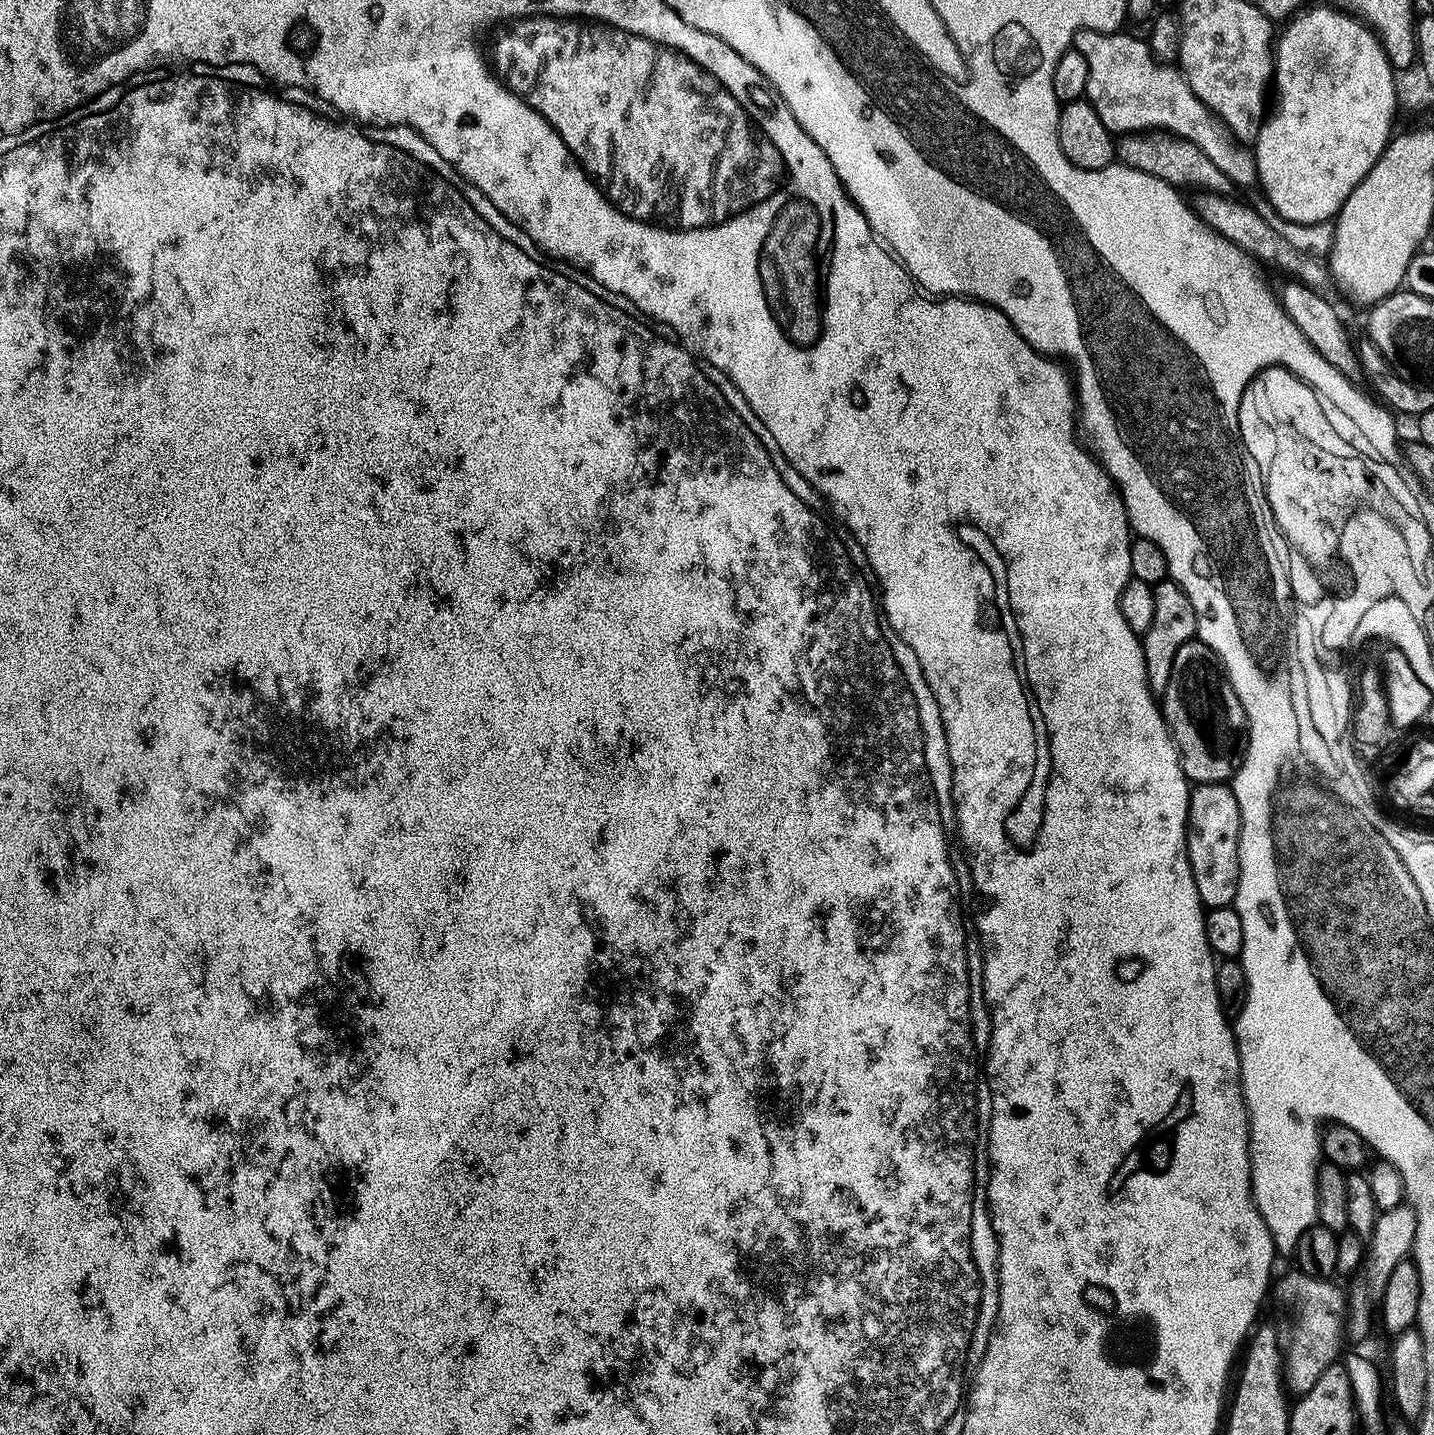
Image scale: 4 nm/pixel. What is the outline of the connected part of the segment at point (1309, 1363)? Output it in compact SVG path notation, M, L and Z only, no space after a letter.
M1292 1268L1281 1279L1275 1281L1272 1294L1277 1300L1288 1306L1292 1310L1292 1330L1290 1340L1286 1342L1283 1357L1283 1377L1287 1389L1296 1396L1301 1396L1318 1382L1322 1372L1335 1363L1341 1355L1342 1342L1346 1338L1346 1320L1344 1315L1347 1313L1347 1295L1343 1290L1336 1286L1331 1279L1312 1277L1304 1273L1299 1268Z

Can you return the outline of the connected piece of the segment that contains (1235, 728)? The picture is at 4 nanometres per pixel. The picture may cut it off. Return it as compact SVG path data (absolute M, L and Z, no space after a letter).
M1193 638L1178 646L1170 682L1162 693L1162 711L1186 779L1193 785L1231 781L1244 760L1242 741L1248 730L1248 719L1219 658L1200 639Z

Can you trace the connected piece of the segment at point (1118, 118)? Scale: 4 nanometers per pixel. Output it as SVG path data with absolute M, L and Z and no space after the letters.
M1084 28L1077 32L1074 41L1074 46L1090 65L1090 78L1086 82L1084 96L1094 106L1094 110L1098 110L1098 118L1102 118L1102 122L1108 127L1109 132L1127 134L1159 130L1183 140L1192 140L1194 146L1198 146L1198 150L1202 150L1202 154L1206 154L1206 158L1210 158L1214 162L1214 166L1218 166L1218 170L1222 170L1222 174L1230 177L1233 185L1255 185L1258 180L1255 155L1233 136L1227 126L1220 121L1220 117L1215 116L1196 97L1194 90L1190 90L1190 86L1179 67L1171 64L1159 64L1148 49L1147 39L1140 37L1139 40L1136 36L1123 36L1122 33L1123 31L1120 30L1095 32L1089 28Z

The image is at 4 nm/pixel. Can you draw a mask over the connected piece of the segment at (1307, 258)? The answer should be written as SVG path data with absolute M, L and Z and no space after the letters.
M1197 191L1190 207L1197 218L1208 225L1213 232L1219 232L1234 246L1238 246L1249 256L1255 258L1261 265L1273 264L1276 268L1288 272L1289 277L1302 281L1306 286L1320 290L1324 283L1329 283L1330 273L1327 263L1321 257L1304 251L1303 248L1292 244L1272 224L1267 224L1254 209L1232 196L1223 196L1217 192Z

